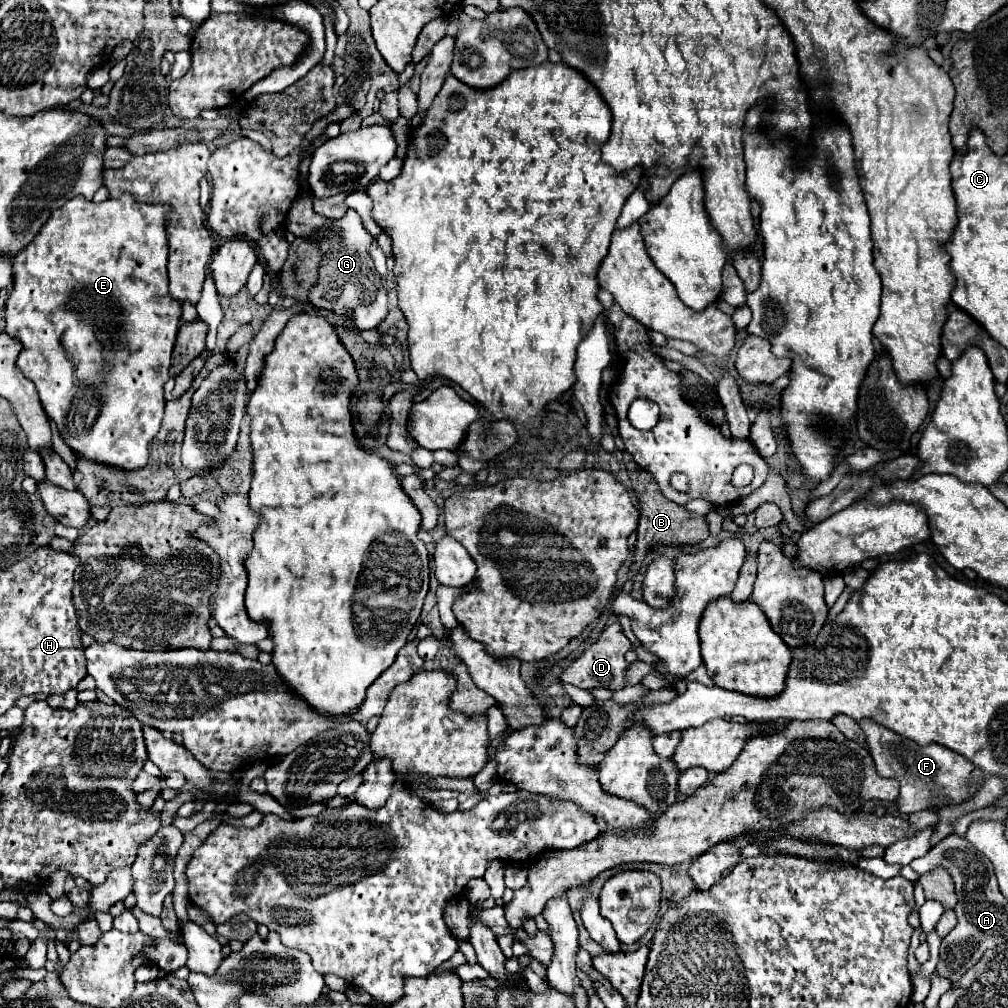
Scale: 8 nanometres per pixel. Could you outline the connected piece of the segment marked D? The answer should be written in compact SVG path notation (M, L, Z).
M615 622L611 626L607 626L599 640L595 644L591 644L577 660L573 660L573 664L562 673L560 680L565 684L573 684L573 686L579 686L583 690L593 690L593 688L607 688L611 692L615 690L621 690L625 688L627 684L627 668L629 668L629 662L625 660L625 652L629 650L629 638L623 634L621 626Z

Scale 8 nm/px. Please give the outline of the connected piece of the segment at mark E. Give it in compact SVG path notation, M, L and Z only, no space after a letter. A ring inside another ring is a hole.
M81 196L71 198L65 206L55 210L47 224L41 228L41 232L35 236L35 240L23 248L13 258L13 292L9 294L9 300L5 304L5 332L9 336L15 336L21 340L23 350L17 358L17 368L35 384L39 402L47 416L57 424L61 438L65 444L77 454L87 460L111 466L111 468L123 468L127 472L135 472L147 464L149 458L149 444L159 432L165 398L163 398L163 384L169 380L169 360L171 350L175 346L177 330L181 324L181 304L173 300L167 292L167 230L165 230L165 216L169 208L163 204L139 204L131 200L131 196L123 196L119 200L105 200L101 204L87 202Z

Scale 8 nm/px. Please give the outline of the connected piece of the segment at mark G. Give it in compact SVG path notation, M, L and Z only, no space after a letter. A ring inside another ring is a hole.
M301 196L293 202L289 214L287 214L287 228L295 234L295 236L313 236L319 242L321 252L325 254L323 266L319 270L319 284L315 288L311 288L309 292L309 302L313 302L317 308L325 308L331 310L339 316L351 316L351 324L363 332L363 330L373 330L377 328L389 308L389 300L387 300L387 290L383 286L381 276L377 274L373 260L367 252L369 244L373 242L373 236L363 228L361 218L355 210L349 210L341 220L337 220L337 226L341 228L341 234L329 234L325 230L327 220L323 216L319 216L317 212L313 212L313 204L311 204L311 196Z

